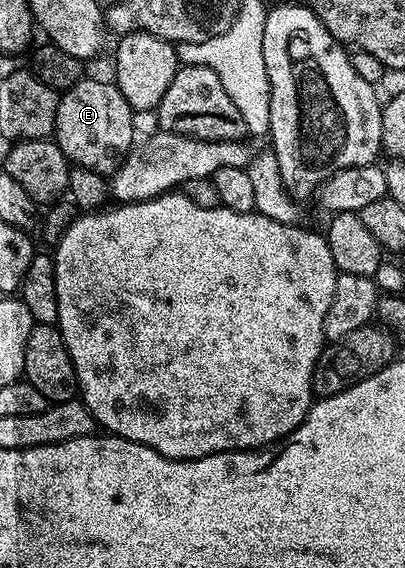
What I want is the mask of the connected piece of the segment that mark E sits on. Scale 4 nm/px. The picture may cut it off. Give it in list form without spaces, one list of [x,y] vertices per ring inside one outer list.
[[[81,78],[74,87],[59,93],[54,139],[75,167],[111,174],[133,149],[132,116],[131,106],[122,98],[115,83]]]

